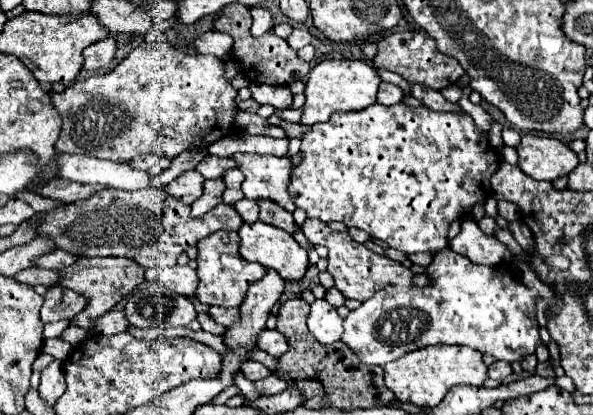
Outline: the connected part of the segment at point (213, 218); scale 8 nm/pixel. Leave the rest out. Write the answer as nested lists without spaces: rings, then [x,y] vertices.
[[[148,186],[136,192],[102,190],[96,196],[44,214],[38,234],[52,236],[56,246],[74,256],[124,256],[142,268],[174,266],[176,258],[198,240],[218,230],[240,230],[242,216],[228,204],[218,204],[200,218],[190,216],[190,206],[180,204],[164,190]]]

